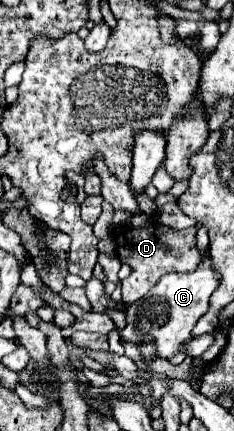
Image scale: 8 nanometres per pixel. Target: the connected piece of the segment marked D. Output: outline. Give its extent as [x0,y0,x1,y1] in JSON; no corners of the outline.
[111,224,201,304]

